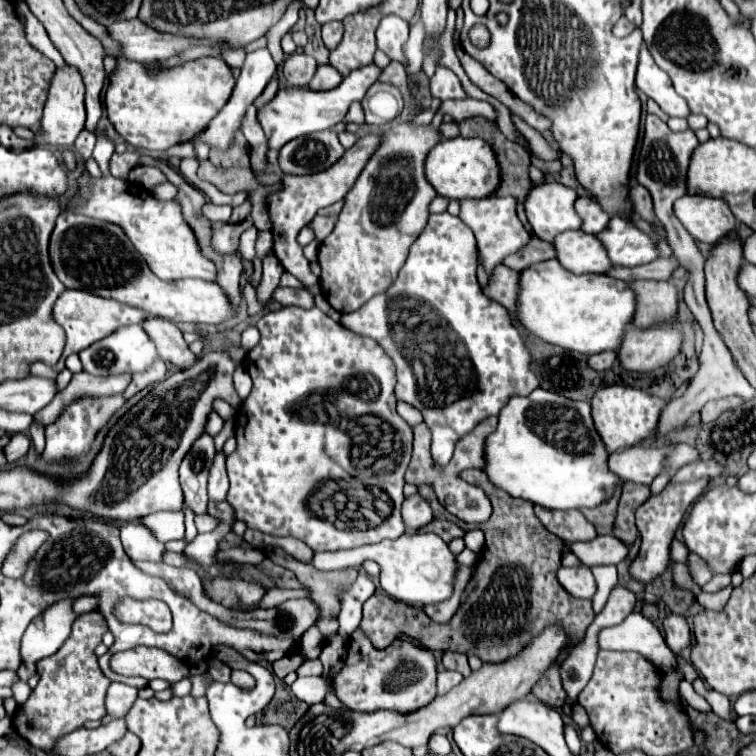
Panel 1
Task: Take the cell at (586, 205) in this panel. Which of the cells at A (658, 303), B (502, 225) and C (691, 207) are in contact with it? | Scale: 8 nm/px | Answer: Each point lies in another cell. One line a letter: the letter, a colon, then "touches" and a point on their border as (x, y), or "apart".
A: apart
B: apart
C: apart

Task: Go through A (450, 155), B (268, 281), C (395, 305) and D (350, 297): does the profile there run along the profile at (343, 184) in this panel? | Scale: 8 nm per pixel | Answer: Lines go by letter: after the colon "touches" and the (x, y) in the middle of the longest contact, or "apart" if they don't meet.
A: apart
B: touches (278, 261)
C: apart
D: touches (364, 165)

